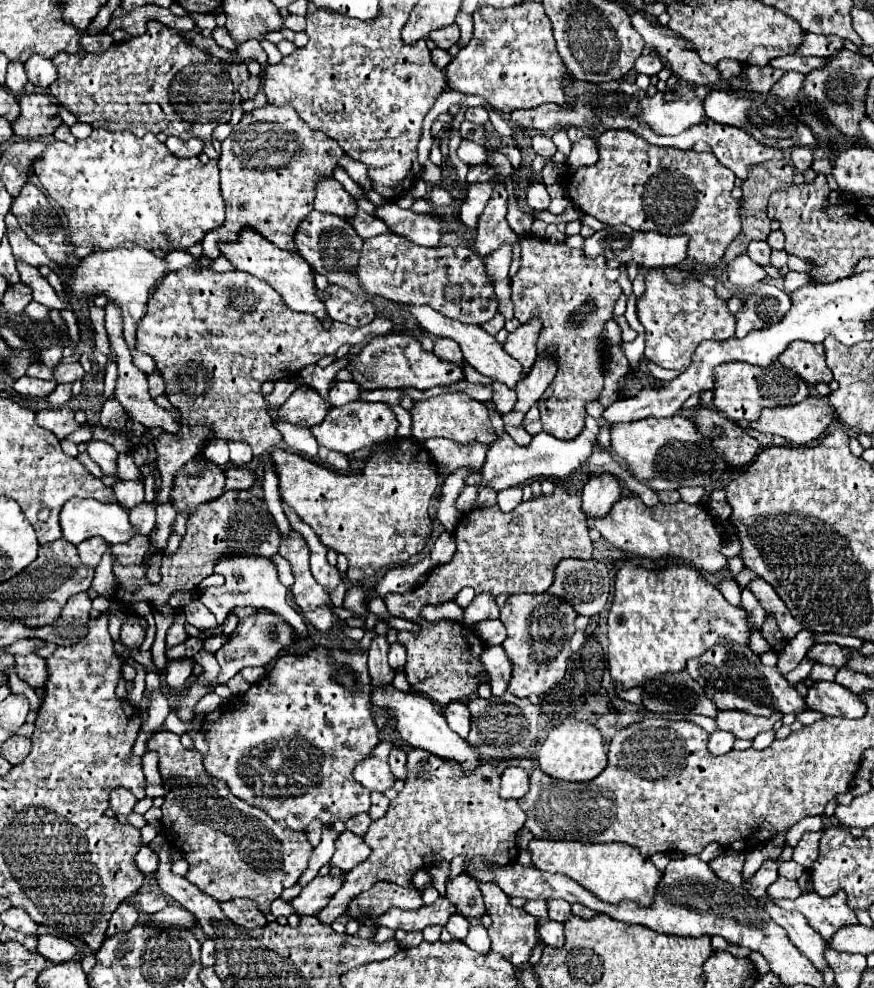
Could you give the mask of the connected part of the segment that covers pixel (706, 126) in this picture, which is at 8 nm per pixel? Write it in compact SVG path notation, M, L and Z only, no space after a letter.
M613 118L613 120L597 120L597 124L595 124L595 138L597 138L601 132L605 132L605 128L633 128L639 136L643 136L647 142L651 142L653 145L664 147L673 146L682 150L692 149L694 144L698 141L707 142L707 144L711 146L713 154L717 156L717 160L719 160L723 166L731 168L731 170L735 172L735 176L741 178L741 180L747 180L747 178L749 178L749 172L751 172L753 166L765 164L765 162L769 162L769 160L775 160L775 162L777 162L777 160L785 160L785 158L787 158L787 154L785 154L783 150L779 150L779 148L769 148L769 146L759 144L757 140L753 140L753 136L749 136L749 134L743 132L741 128L737 128L737 126L727 126L727 124L719 124L719 122L713 122L713 120L709 120L709 118L705 118L703 122L691 126L677 136L658 136L654 132L649 132L647 128L641 128L641 124L637 124L637 120L631 120L631 118L629 118L629 120L625 120L625 118Z

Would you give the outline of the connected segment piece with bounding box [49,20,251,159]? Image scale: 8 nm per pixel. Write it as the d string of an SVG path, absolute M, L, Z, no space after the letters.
M151 20L147 24L147 32L143 36L129 38L127 42L115 42L103 54L61 52L53 58L53 64L59 72L59 78L49 86L49 94L57 104L65 106L81 122L87 122L93 128L105 128L115 132L129 130L135 136L145 136L147 132L163 132L181 140L199 138L205 144L203 152L209 159L218 159L211 144L213 128L229 120L229 114L241 102L241 98L237 96L237 88L251 76L245 64L227 64L195 46L189 46L183 42L177 30L167 28L157 20Z

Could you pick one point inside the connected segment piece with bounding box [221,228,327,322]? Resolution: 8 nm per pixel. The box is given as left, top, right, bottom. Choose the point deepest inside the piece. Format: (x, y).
(290, 275)

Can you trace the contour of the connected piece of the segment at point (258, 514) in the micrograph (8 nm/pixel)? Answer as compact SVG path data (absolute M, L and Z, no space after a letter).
M249 490L243 492L225 492L223 496L203 502L197 506L197 514L189 518L187 534L181 540L179 550L173 558L163 558L161 562L161 582L157 586L145 580L145 566L137 568L121 568L113 564L113 572L117 576L117 584L123 590L123 602L149 602L153 606L167 604L173 592L193 590L203 578L213 574L213 564L219 556L229 554L257 554L257 556L275 556L281 546L281 534L273 520L273 516L265 510L263 500L253 496Z

